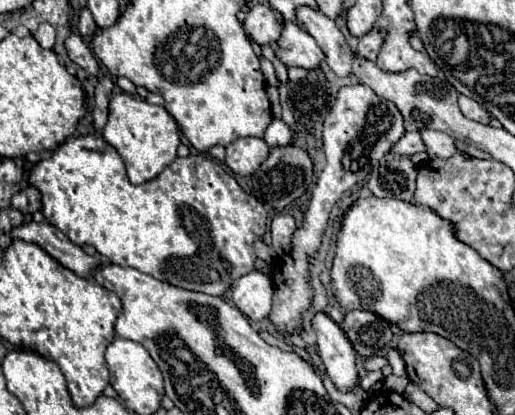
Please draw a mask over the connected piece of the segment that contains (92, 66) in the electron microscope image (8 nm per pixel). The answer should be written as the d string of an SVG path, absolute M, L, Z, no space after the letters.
M71 32L65 40L65 50L69 54L69 58L79 64L81 68L85 68L87 72L91 74L97 74L99 72L99 66L97 66L97 60L95 56L91 54L91 50L87 48L87 44L81 40L81 36L77 32Z

